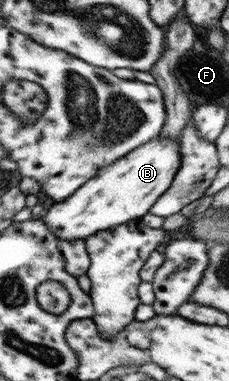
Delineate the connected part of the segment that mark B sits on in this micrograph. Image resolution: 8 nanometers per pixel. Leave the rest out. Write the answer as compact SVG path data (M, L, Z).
M157 136L149 142L130 150L125 156L101 169L93 178L89 179L63 202L55 202L53 206L43 212L42 218L47 226L56 234L59 242L85 240L102 230L109 230L125 224L130 220L141 218L157 202L157 199L172 185L173 179L181 166L180 141Z

